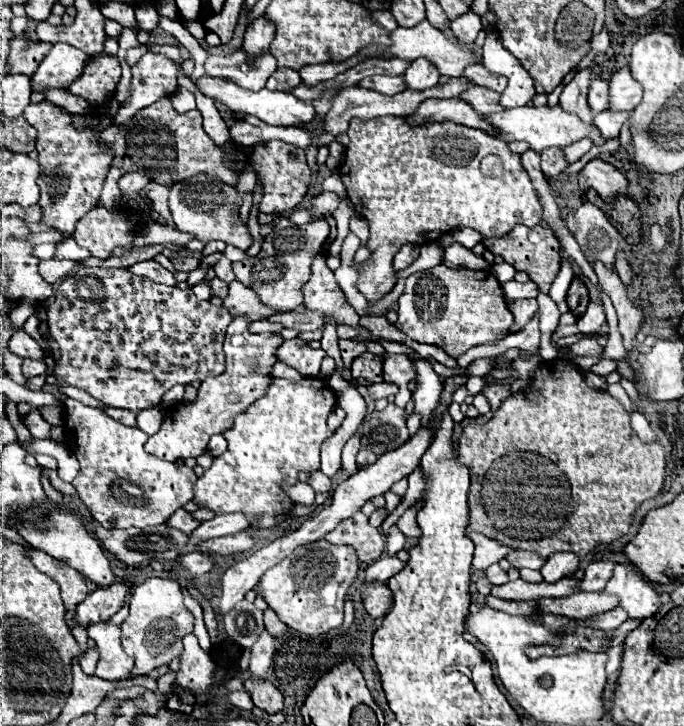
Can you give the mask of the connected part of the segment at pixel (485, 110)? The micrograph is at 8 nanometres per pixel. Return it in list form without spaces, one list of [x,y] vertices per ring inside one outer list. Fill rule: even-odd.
[[[481,85],[469,87],[465,93],[461,93],[461,99],[471,103],[475,107],[475,111],[483,113],[483,115],[493,115],[495,111],[503,111],[503,107],[499,105],[499,93],[487,89],[487,87],[481,87]]]

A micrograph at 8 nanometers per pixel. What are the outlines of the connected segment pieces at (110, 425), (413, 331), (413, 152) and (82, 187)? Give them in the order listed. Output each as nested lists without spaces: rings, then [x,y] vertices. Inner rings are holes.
[[[65,399],[63,427],[65,445],[81,463],[73,487],[93,519],[105,529],[161,525],[193,499],[195,471],[187,465],[167,463],[149,455],[143,449],[147,435],[137,427],[121,425],[105,411],[87,407],[75,399]]]
[[[437,265],[427,271],[419,271],[407,277],[407,285],[403,295],[399,297],[399,311],[397,311],[397,329],[401,329],[407,337],[419,343],[437,345],[449,357],[457,359],[461,353],[475,345],[499,341],[499,335],[505,335],[507,329],[513,325],[513,315],[507,307],[501,283],[491,271],[473,271],[473,269],[449,269],[447,265]]]
[[[389,115],[369,121],[351,119],[347,135],[351,143],[345,149],[345,161],[339,167],[339,175],[349,201],[355,211],[369,221],[371,229],[371,237],[367,241],[371,265],[363,265],[357,279],[357,289],[365,295],[369,305],[381,301],[395,287],[397,271],[393,269],[393,257],[407,243],[431,243],[459,227],[471,227],[483,237],[503,237],[517,223],[533,227],[541,221],[543,207],[525,167],[521,165],[521,155],[513,153],[507,143],[501,143],[501,139],[479,129],[457,125],[453,121],[431,121],[413,127],[405,123],[405,117]]]
[[[49,101],[31,103],[23,111],[23,117],[31,127],[37,129],[37,153],[39,153],[37,161],[41,165],[37,185],[41,189],[39,205],[43,209],[41,223],[55,231],[61,231],[65,241],[73,235],[77,219],[81,219],[81,215],[85,215],[97,205],[97,199],[101,195],[105,177],[115,155],[95,135],[95,129],[101,125],[101,117],[97,115],[85,117],[83,131],[75,127],[75,119],[71,113]]]

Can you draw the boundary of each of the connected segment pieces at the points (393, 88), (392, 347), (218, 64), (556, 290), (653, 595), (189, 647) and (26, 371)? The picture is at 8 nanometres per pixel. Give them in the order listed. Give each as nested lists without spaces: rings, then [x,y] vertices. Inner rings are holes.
[[[385,75],[367,77],[359,85],[365,87],[365,89],[373,89],[377,93],[383,93],[383,95],[397,95],[397,93],[407,89],[405,79],[401,79],[401,77],[385,77]]]
[[[381,341],[381,343],[383,343],[383,347],[387,349],[388,354],[405,354],[413,357],[420,357],[416,351],[409,349],[409,347],[405,347],[405,345],[401,343],[389,343],[389,341]]]
[[[239,49],[229,57],[209,55],[205,61],[205,71],[209,75],[217,79],[233,79],[237,85],[249,91],[261,91],[267,79],[275,73],[277,68],[277,61],[269,51],[265,51],[261,59],[249,59]]]
[[[565,259],[565,261],[561,263],[561,271],[559,271],[559,275],[557,275],[557,279],[553,281],[551,291],[549,291],[549,297],[551,297],[555,303],[561,303],[561,301],[565,299],[565,295],[567,295],[567,289],[569,289],[569,283],[571,283],[573,275],[575,275],[575,273],[573,273],[571,261],[569,261],[569,259]]]
[[[615,565],[613,577],[609,579],[603,593],[617,595],[619,605],[629,613],[631,619],[653,617],[661,607],[657,591],[631,565]]]
[[[185,635],[183,637],[183,653],[181,653],[181,667],[175,673],[173,687],[181,687],[185,691],[195,693],[205,693],[213,687],[213,677],[217,671],[217,665],[213,659],[199,647],[195,635]]]
[[[25,359],[25,361],[23,361],[23,367],[21,367],[21,371],[23,371],[23,375],[25,375],[27,379],[31,379],[31,377],[35,377],[35,375],[45,375],[45,371],[47,371],[47,365],[45,365],[45,361],[43,361],[43,359],[41,359],[41,361]]]

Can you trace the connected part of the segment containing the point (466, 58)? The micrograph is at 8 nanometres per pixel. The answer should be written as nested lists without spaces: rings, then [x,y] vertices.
[[[423,19],[421,23],[417,23],[417,25],[411,27],[411,29],[397,27],[397,29],[391,33],[391,41],[393,41],[391,47],[371,45],[371,47],[367,47],[367,49],[361,49],[359,55],[379,55],[381,51],[389,51],[391,55],[401,57],[401,59],[407,59],[407,61],[425,57],[425,59],[429,59],[429,61],[441,71],[441,75],[449,75],[449,77],[461,77],[461,71],[465,71],[465,67],[467,67],[469,63],[481,63],[479,51],[473,51],[473,49],[469,49],[469,47],[465,47],[465,45],[459,45],[457,41],[449,39],[443,31],[439,31],[437,27],[433,27],[427,19]]]

